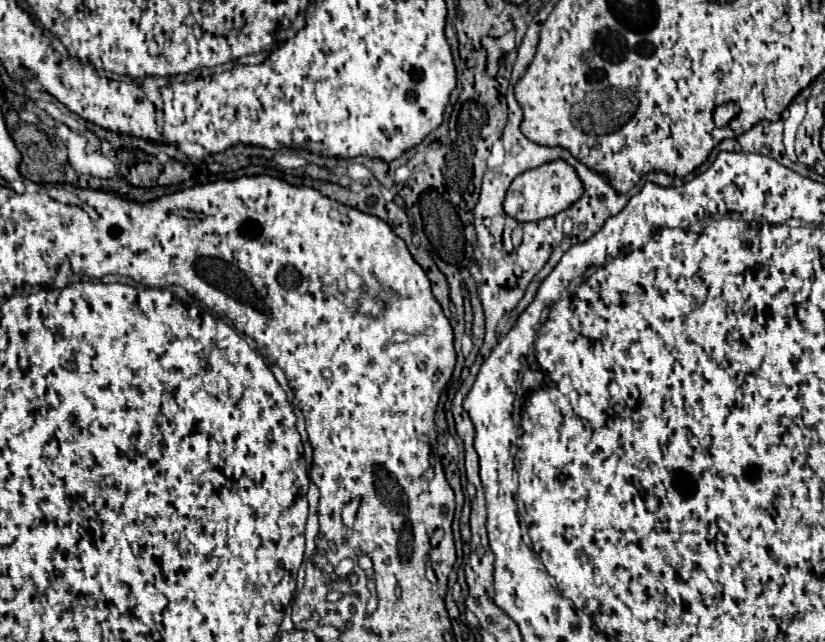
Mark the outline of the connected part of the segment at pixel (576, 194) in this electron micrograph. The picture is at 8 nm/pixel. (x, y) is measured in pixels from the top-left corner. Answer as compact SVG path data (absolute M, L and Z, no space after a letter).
M554 160L538 168L526 170L514 178L514 182L510 184L506 192L504 212L516 218L518 222L534 222L534 220L542 220L570 208L576 200L582 198L582 194L584 194L584 188L576 170L564 160Z

